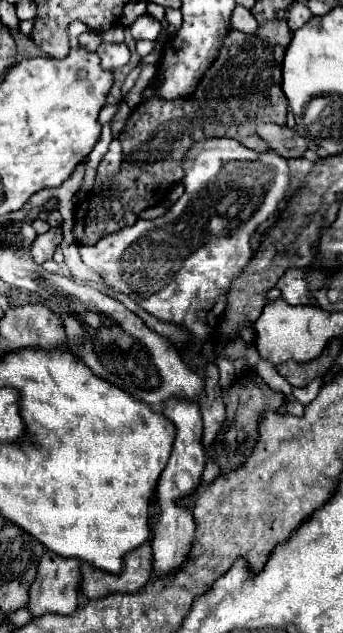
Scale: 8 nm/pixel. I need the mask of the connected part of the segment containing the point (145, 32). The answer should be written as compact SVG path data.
M141 16L135 24L131 24L131 36L139 42L139 40L157 40L159 36L159 30L161 30L161 24L151 18L151 16Z

